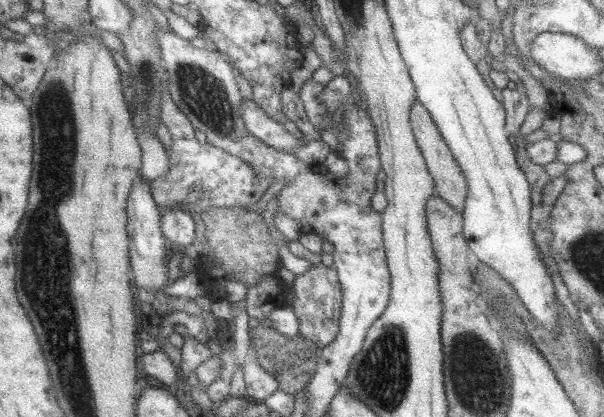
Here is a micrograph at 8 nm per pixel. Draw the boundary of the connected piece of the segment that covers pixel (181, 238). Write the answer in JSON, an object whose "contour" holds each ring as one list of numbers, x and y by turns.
{"contour":[[174,208,162,215,164,235,169,240,171,251,178,251,178,246,185,248,195,240,195,218,183,208]]}

